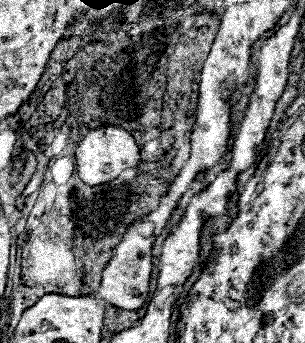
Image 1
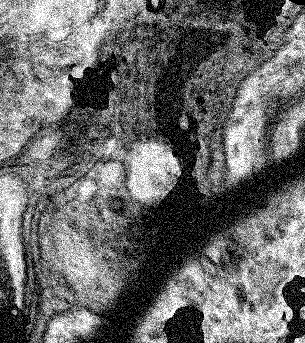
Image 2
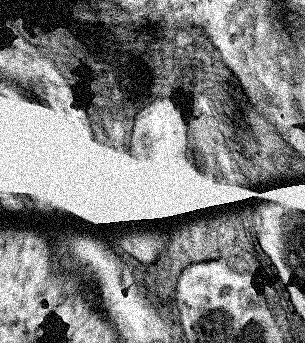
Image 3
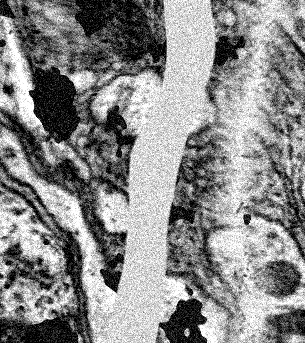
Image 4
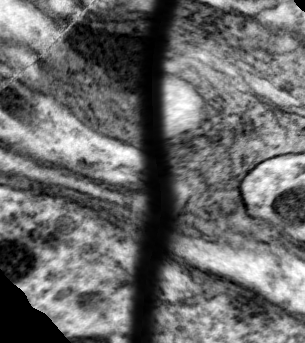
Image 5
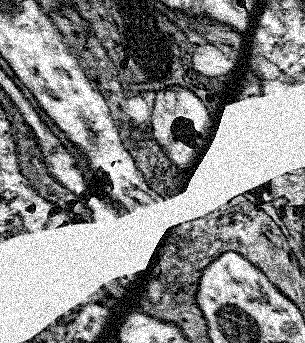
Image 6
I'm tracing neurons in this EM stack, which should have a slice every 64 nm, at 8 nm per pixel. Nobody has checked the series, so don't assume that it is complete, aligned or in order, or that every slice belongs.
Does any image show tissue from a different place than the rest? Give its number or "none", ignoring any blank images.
none

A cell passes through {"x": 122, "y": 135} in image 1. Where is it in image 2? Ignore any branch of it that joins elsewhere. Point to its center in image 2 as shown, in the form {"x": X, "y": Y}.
{"x": 151, "y": 164}

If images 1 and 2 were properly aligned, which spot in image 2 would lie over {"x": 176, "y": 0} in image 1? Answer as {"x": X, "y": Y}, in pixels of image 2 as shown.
{"x": 224, "y": 11}

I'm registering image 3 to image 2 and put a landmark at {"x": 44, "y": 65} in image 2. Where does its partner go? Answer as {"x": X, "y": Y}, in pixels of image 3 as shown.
{"x": 245, "y": 28}

